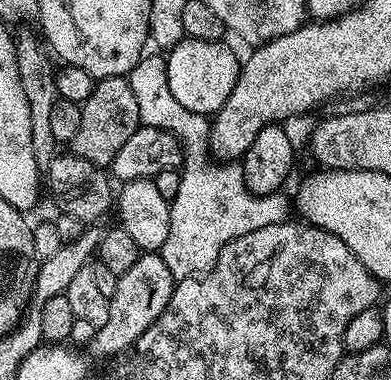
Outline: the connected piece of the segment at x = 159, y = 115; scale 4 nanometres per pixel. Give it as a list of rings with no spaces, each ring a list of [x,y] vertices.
[[[163,55],[141,56],[127,74],[134,102],[138,102],[141,125],[164,128],[173,132],[182,143],[182,171],[178,194],[170,201],[170,234],[162,242],[159,255],[170,270],[173,281],[191,276],[203,276],[218,262],[218,254],[234,238],[262,230],[262,226],[274,226],[289,219],[290,200],[280,192],[269,196],[255,196],[244,184],[244,169],[236,162],[211,162],[208,151],[209,117],[194,110],[186,110],[170,90],[168,62]]]

